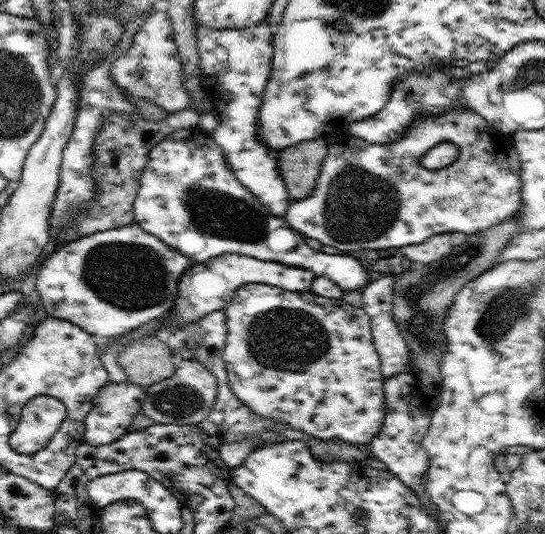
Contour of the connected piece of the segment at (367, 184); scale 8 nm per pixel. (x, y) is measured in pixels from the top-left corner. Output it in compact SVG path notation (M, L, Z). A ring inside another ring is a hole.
M463 107L461 110L451 109L438 115L427 116L423 113L408 127L407 132L403 134L403 138L399 138L399 140L395 140L391 144L373 144L344 134L335 145L329 145L328 153L321 163L321 172L317 177L312 195L301 200L292 201L285 213L284 219L289 223L289 226L305 237L319 240L325 246L333 246L333 248L349 253L353 250L401 248L410 244L421 244L430 236L443 233L462 232L463 234L471 235L474 232L487 230L495 224L501 224L509 220L510 216L513 216L520 210L522 205L522 182L520 176L516 175L508 165L509 139L506 134L501 133L497 128L489 124L486 118L479 115L476 110ZM441 143L451 143L458 149L457 160L443 169L431 170L425 168L422 165L422 157L430 148Z

